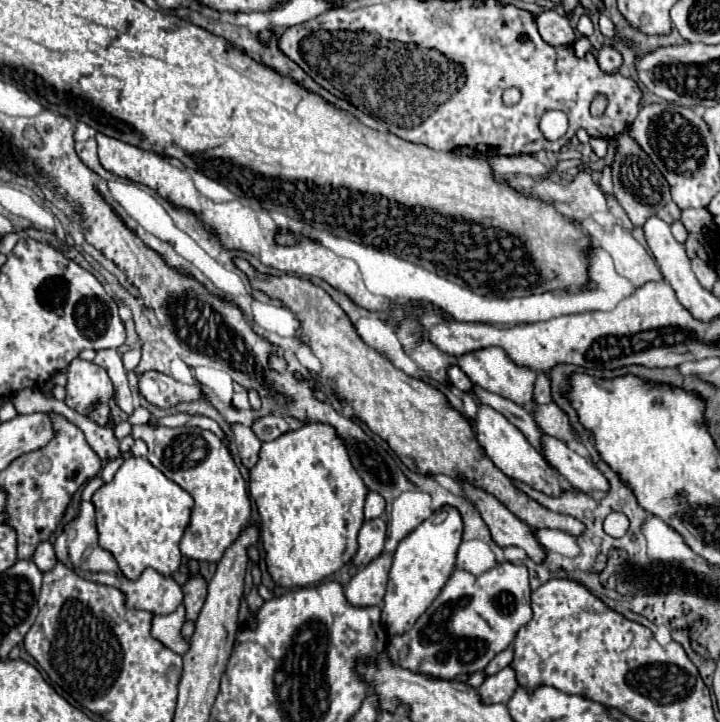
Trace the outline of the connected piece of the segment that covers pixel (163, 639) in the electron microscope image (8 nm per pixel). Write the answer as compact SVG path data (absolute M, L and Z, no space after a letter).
M180 605L170 615L156 615L152 621L152 637L158 639L164 647L172 649L178 655L188 651L188 641L182 637L182 625L186 621L186 607Z

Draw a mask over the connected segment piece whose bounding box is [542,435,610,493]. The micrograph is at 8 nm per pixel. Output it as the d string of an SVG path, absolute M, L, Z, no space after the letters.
M550 435L542 437L542 451L548 463L576 489L584 493L608 493L610 483L608 479L582 455L572 451L566 443L560 439L554 439Z

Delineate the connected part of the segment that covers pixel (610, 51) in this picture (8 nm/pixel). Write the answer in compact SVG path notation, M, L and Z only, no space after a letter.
M602 47L598 53L598 65L604 73L618 73L622 67L622 57L614 47Z

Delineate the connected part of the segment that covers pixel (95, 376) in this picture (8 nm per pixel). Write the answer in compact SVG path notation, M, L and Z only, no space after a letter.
M74 359L68 367L66 405L102 427L110 425L114 385L106 371L90 361Z

